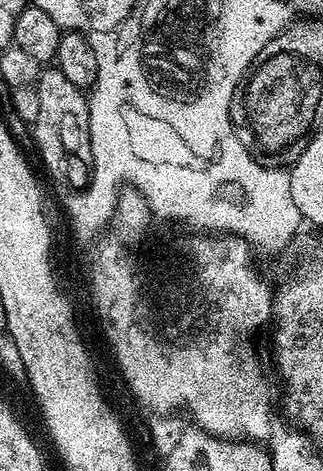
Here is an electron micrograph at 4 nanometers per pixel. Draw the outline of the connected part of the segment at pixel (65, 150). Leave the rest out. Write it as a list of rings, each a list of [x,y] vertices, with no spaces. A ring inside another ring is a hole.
[[[48,67],[41,72],[38,88],[38,119],[35,126],[39,130],[39,138],[34,142],[34,148],[40,152],[40,161],[46,168],[50,169],[58,164],[60,175],[66,185],[72,191],[83,191],[88,188],[92,181],[92,140],[90,139],[90,119],[88,118],[88,97],[85,90],[74,87],[66,75],[55,67]]]

